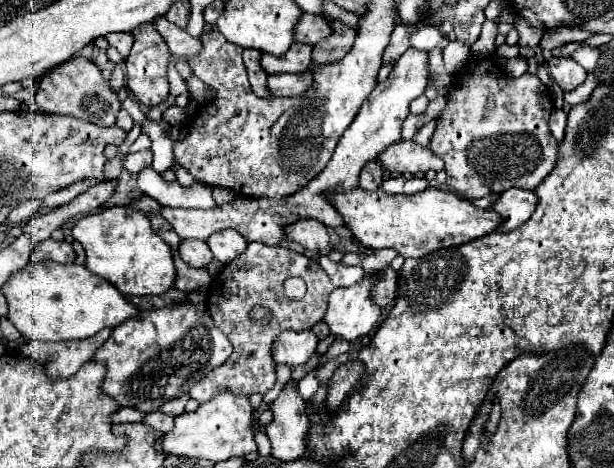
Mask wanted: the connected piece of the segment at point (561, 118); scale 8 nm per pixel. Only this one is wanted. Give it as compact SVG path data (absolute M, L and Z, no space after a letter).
M555 108L551 114L551 120L549 120L549 126L551 126L551 132L557 142L561 142L563 134L565 134L565 124L567 124L567 114L563 110Z

